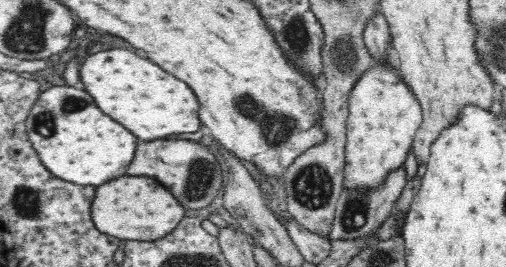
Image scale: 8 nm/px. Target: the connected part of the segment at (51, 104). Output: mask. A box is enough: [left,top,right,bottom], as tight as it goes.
[26,86,138,185]

